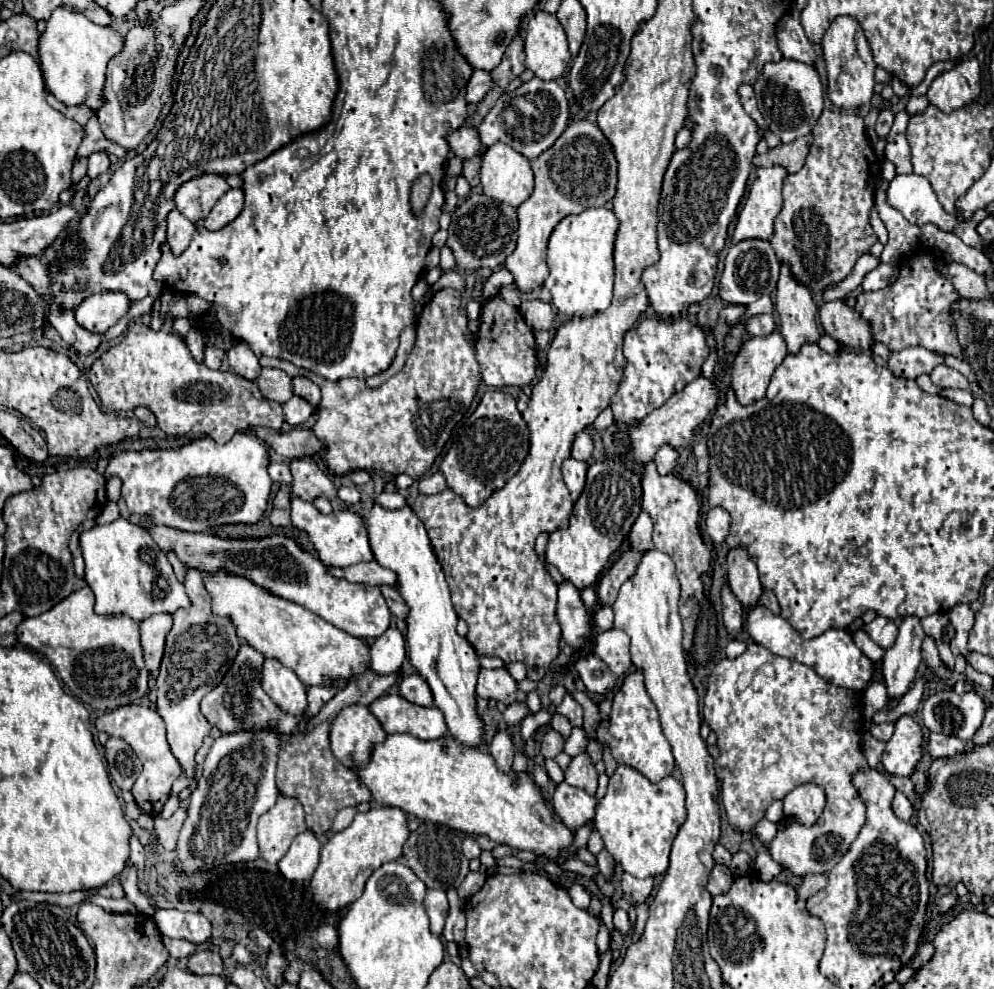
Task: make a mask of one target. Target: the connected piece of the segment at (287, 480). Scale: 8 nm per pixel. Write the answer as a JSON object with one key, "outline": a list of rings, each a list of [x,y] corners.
{"outline":[[[271,461],[269,475],[273,481],[277,481],[283,487],[291,487],[291,471],[285,461]]]}

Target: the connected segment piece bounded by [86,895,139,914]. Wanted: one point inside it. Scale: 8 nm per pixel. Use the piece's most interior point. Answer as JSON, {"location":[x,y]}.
{"location":[122,905]}

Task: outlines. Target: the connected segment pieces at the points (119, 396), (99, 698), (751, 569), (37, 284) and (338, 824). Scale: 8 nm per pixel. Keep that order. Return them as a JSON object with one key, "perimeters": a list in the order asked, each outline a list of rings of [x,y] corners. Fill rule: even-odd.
{"perimeters":[[[[167,317],[159,331],[135,323],[117,345],[95,359],[91,385],[101,405],[107,411],[131,411],[143,405],[153,411],[157,427],[167,435],[211,437],[217,443],[227,443],[235,433],[249,431],[249,427],[279,431],[283,413],[271,409],[259,387],[233,371],[211,371],[203,363],[197,363],[183,337],[173,329],[173,323],[175,319]]],[[[89,587],[77,589],[43,615],[27,617],[17,627],[17,637],[23,645],[43,655],[57,669],[67,689],[93,709],[113,711],[149,693],[139,621],[125,615],[97,615]]],[[[745,545],[733,547],[727,553],[727,577],[731,591],[737,595],[737,599],[743,603],[743,607],[753,607],[761,597],[761,581],[757,575],[757,567],[753,559],[749,557]]],[[[19,257],[17,259],[17,265],[15,265],[15,271],[27,281],[31,283],[47,301],[51,299],[49,295],[49,279],[47,279],[47,273],[45,273],[45,267],[41,263],[39,257]]],[[[345,807],[345,809],[341,809],[339,813],[337,813],[337,817],[335,817],[335,821],[333,821],[333,827],[331,827],[331,831],[333,833],[339,833],[339,831],[343,831],[345,827],[349,827],[351,825],[351,821],[353,821],[353,817],[355,817],[355,807]]]]}

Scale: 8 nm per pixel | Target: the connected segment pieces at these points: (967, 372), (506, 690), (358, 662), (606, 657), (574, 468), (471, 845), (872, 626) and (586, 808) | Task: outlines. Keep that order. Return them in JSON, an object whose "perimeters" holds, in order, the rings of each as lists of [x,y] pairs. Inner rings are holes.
{"perimeters":[[[[907,347],[903,351],[893,351],[887,357],[887,367],[895,377],[909,377],[915,379],[921,373],[931,373],[935,365],[945,363],[957,371],[961,371],[969,381],[977,383],[977,377],[973,377],[973,369],[969,369],[969,363],[959,361],[955,357],[941,357],[937,353],[931,353],[923,347]]],[[[485,669],[479,671],[477,695],[483,699],[495,699],[505,705],[513,701],[527,701],[527,693],[519,689],[519,683],[507,673],[507,669]]],[[[201,569],[201,577],[205,589],[211,593],[213,613],[229,617],[241,641],[261,651],[265,657],[279,659],[283,665],[293,669],[307,687],[323,685],[333,677],[349,679],[353,673],[361,673],[369,667],[369,645],[365,641],[333,627],[309,609],[277,597],[229,569]]],[[[611,629],[597,633],[595,637],[593,655],[601,657],[615,675],[625,677],[631,671],[631,657],[629,657],[629,637],[621,629]]],[[[567,459],[563,463],[563,477],[565,477],[565,485],[571,491],[573,501],[577,501],[577,497],[581,495],[581,489],[585,485],[585,475],[587,475],[587,463],[577,461],[577,459]]],[[[465,837],[465,841],[463,841],[463,855],[467,859],[477,859],[481,855],[481,847],[477,845],[477,841],[473,837]]],[[[875,617],[869,625],[865,625],[865,631],[883,649],[889,649],[895,643],[895,639],[897,639],[897,625],[895,625],[895,621],[885,619],[885,617]]],[[[559,783],[553,793],[553,807],[561,821],[577,831],[583,825],[591,825],[595,811],[597,811],[597,799],[587,795],[583,789],[571,787],[567,783]]]]}

